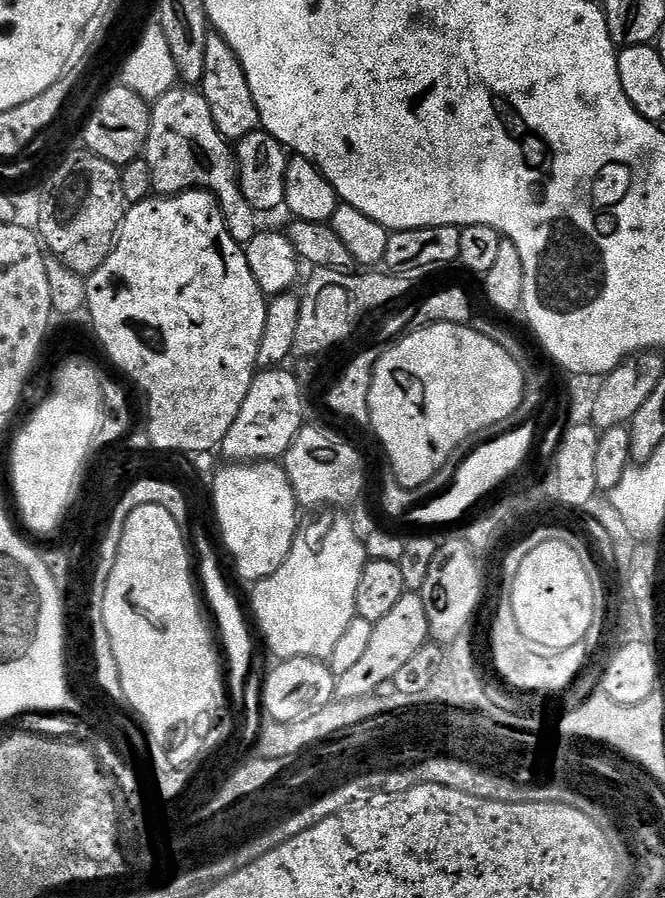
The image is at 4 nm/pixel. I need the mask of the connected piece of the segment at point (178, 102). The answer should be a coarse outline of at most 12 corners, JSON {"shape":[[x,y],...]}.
{"shape":[[203,91],[155,100],[142,158],[161,196],[212,193],[230,238],[258,213]]}

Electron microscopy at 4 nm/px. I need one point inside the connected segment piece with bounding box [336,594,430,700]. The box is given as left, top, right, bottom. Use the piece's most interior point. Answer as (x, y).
(396, 638)

